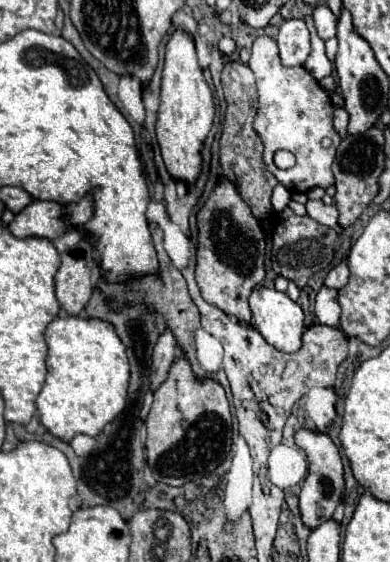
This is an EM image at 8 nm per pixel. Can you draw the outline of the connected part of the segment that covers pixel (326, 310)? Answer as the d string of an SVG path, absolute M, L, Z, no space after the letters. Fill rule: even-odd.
M322 287L316 295L316 309L318 321L322 325L338 325L340 321L340 305L338 305L338 291L330 287Z

